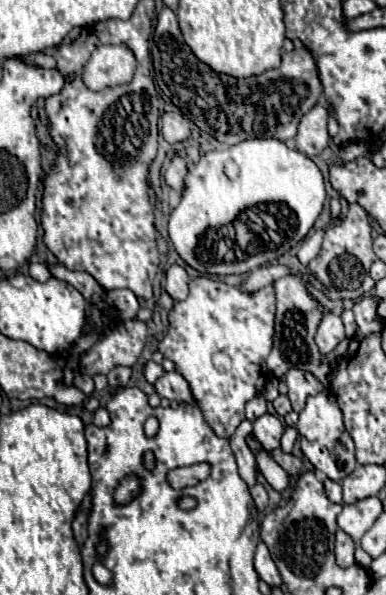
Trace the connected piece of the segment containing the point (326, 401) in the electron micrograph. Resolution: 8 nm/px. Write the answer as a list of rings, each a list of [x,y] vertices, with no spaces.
[[[323,390],[321,394],[307,400],[305,408],[299,414],[297,428],[299,428],[301,450],[317,470],[321,470],[327,478],[335,482],[341,482],[343,478],[353,474],[353,470],[357,468],[353,438],[349,438],[349,432],[345,430],[343,424],[341,408],[337,406],[337,400],[333,398],[333,394],[329,394],[329,390]]]

